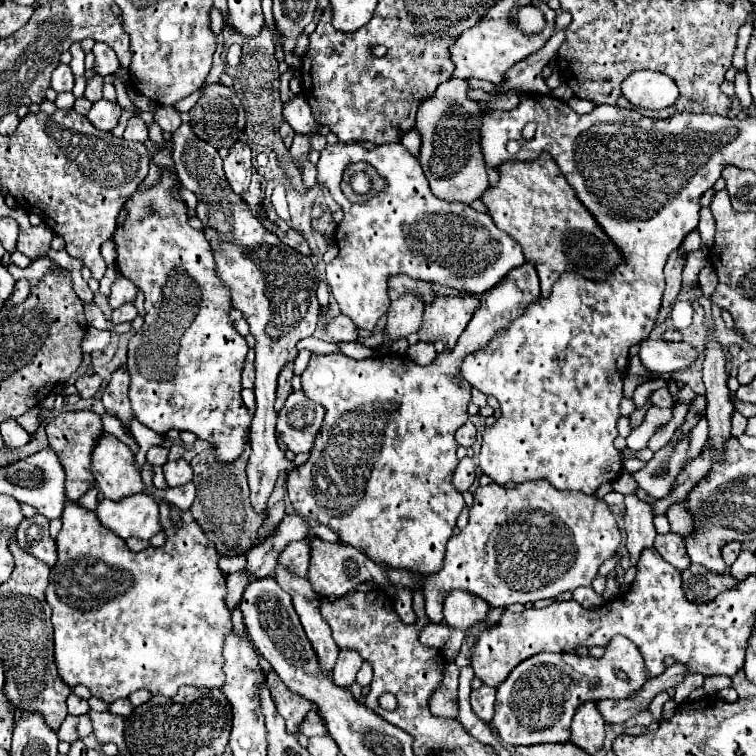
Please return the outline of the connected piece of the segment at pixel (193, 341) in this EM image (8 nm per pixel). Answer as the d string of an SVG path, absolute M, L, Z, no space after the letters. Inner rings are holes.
M163 171L159 185L151 191L135 191L135 195L125 203L129 215L117 225L117 233L113 237L121 275L131 279L145 293L145 325L141 331L131 335L127 353L131 409L135 419L155 433L165 435L169 429L191 431L197 439L203 439L215 447L215 457L219 463L233 463L233 459L239 459L245 449L251 425L251 413L241 399L241 369L249 347L233 329L233 321L227 315L231 309L231 299L227 297L227 287L215 273L211 245L201 231L189 227L187 205L173 197L179 191L179 183L175 183L173 193L169 191L173 183L175 175Z

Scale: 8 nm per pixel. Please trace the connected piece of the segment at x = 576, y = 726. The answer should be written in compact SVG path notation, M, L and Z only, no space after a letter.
M581 703L571 721L571 741L589 755L595 755L603 747L603 739L605 721L599 715L597 703Z

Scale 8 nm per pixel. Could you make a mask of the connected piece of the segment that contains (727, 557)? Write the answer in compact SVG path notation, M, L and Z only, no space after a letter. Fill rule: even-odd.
M739 541L727 543L727 545L723 547L723 561L731 567L731 563L735 563L735 559L737 559L739 551L741 551L741 543L739 543Z

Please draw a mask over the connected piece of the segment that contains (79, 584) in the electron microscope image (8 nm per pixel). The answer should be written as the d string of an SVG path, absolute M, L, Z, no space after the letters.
M73 501L65 503L65 511L61 515L63 527L57 535L57 563L55 567L51 567L51 575L49 575L49 587L45 589L45 601L49 603L49 607L53 609L53 641L55 641L55 663L57 663L57 671L61 675L61 679L73 689L75 685L85 685L95 697L101 697L107 703L113 703L121 697L129 697L131 693L135 693L137 689L149 689L153 695L161 693L165 697L173 697L177 693L179 687L183 685L195 685L195 687L223 687L225 681L225 673L223 673L223 639L225 635L231 631L231 613L227 611L225 605L225 577L221 573L221 569L217 567L219 561L219 553L215 549L215 545L205 537L205 533L201 531L201 527L195 523L195 519L191 517L189 511L183 511L183 519L177 527L171 525L169 519L169 505L167 501L159 501L161 507L161 521L163 521L163 531L169 535L167 543L163 547L149 547L141 553L133 553L127 549L125 541L119 539L113 531L107 531L107 527L103 527L95 515L95 511L89 511Z

